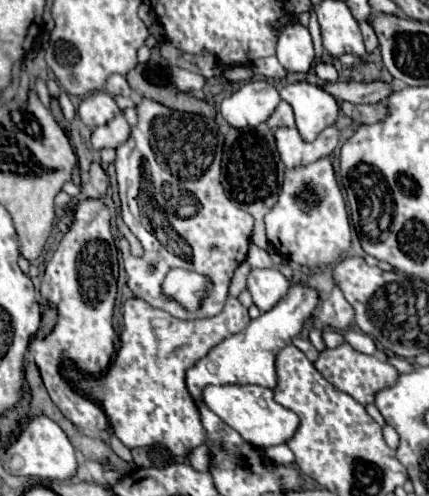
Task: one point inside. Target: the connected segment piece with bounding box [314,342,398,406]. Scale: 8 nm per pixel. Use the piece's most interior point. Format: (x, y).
(362, 376)

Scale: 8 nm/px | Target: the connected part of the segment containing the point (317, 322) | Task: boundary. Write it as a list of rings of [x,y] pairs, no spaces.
[[[338,286],[332,288],[330,296],[320,304],[320,310],[314,318],[314,330],[310,332],[310,342],[322,350],[322,328],[332,326],[338,330],[346,330],[354,320],[354,308],[344,298],[342,290]]]

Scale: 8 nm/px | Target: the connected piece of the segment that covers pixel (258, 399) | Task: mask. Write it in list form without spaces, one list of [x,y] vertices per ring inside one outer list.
[[[254,384],[206,386],[204,388],[204,402],[230,428],[234,428],[246,442],[250,442],[252,446],[258,446],[258,448],[270,448],[270,446],[288,442],[300,424],[300,418],[294,412],[284,410],[280,404],[274,402],[274,390],[254,386]]]

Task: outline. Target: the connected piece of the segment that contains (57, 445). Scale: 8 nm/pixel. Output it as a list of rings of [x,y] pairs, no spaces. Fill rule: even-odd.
[[[36,416],[32,418],[20,438],[6,450],[4,454],[4,466],[10,474],[16,476],[36,476],[36,478],[48,478],[48,480],[70,480],[76,474],[78,462],[76,462],[76,450],[68,442],[68,436],[52,422],[50,418]]]

